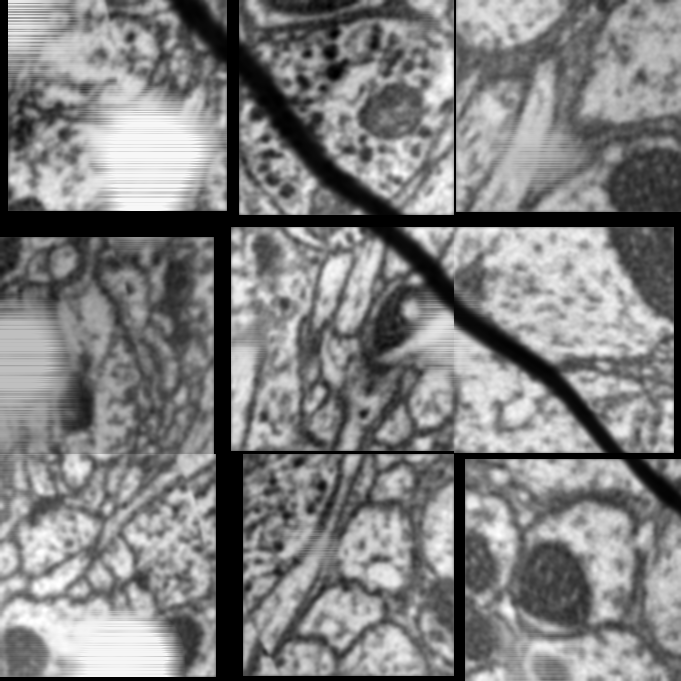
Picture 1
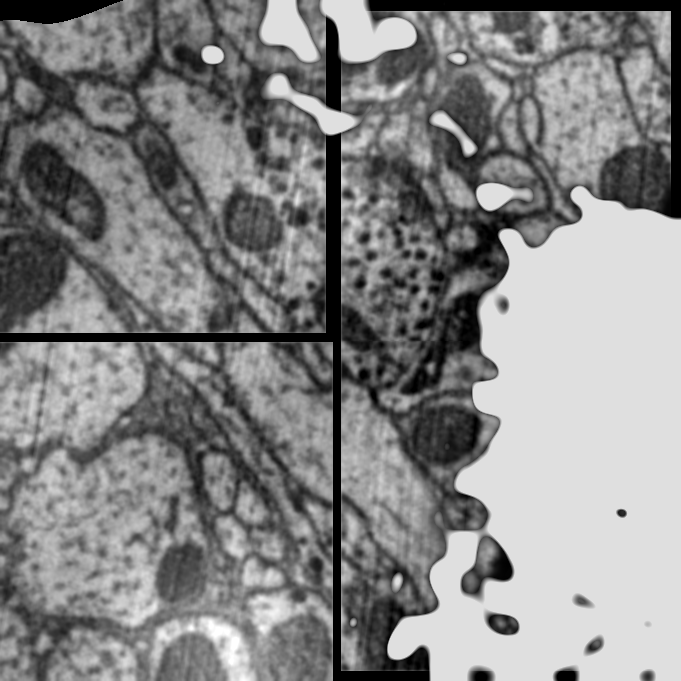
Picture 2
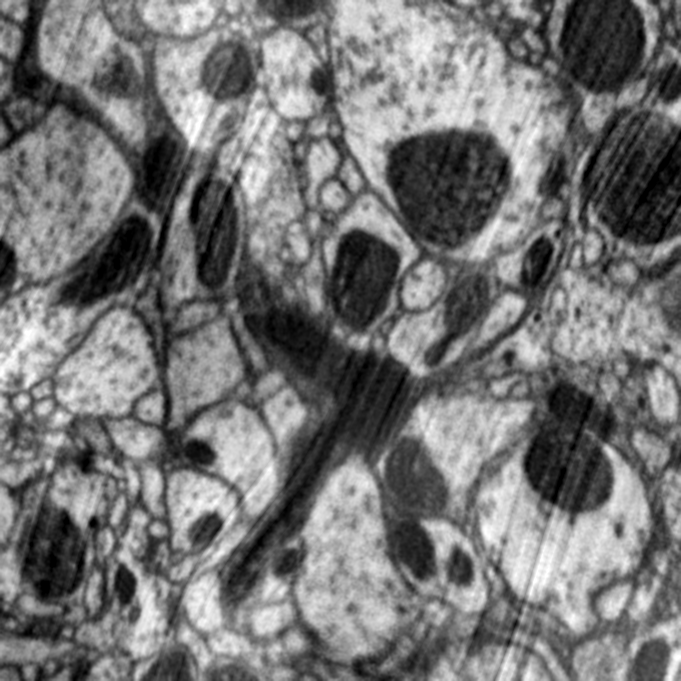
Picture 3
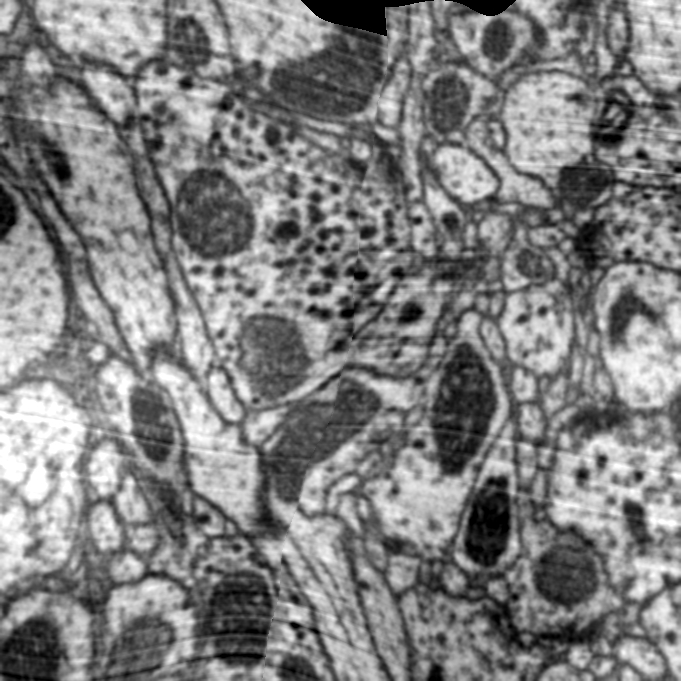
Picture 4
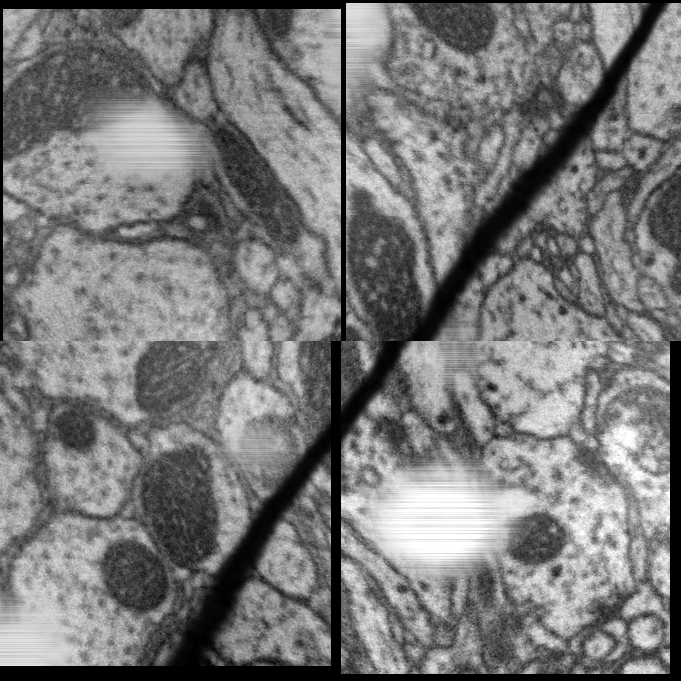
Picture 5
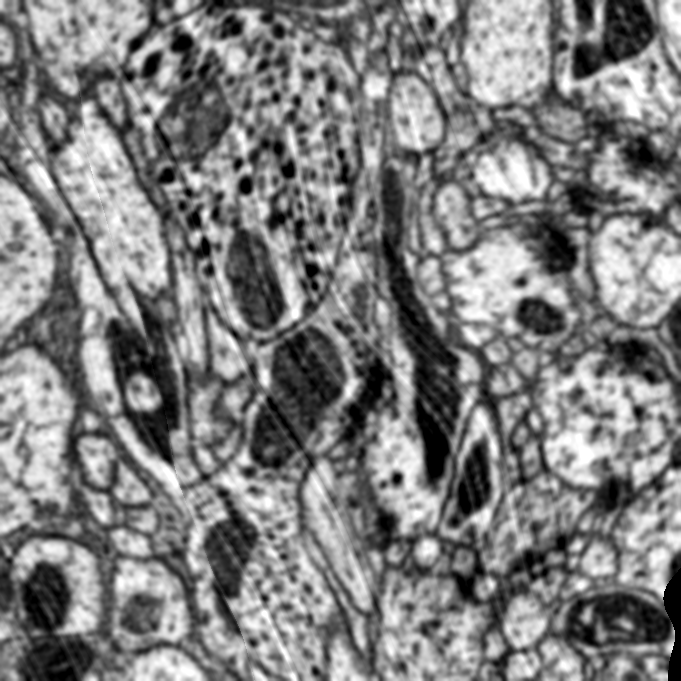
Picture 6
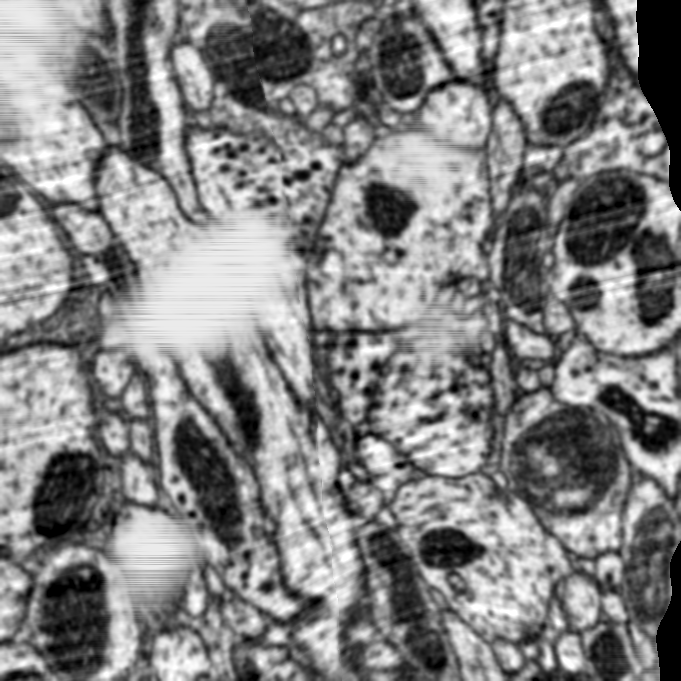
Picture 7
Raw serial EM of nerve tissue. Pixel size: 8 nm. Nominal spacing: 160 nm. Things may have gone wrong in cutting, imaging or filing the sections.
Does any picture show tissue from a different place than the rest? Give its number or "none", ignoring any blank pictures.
3

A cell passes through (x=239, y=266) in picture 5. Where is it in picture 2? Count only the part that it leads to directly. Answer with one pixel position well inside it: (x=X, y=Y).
(x=219, y=471)

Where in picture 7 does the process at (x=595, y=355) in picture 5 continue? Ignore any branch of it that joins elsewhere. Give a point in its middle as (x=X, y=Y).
(x=433, y=408)

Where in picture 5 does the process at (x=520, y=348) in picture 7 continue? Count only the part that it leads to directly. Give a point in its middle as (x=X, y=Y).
(x=653, y=335)

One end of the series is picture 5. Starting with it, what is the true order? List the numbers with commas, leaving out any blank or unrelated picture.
5, 7, 2, 4, 6, 1

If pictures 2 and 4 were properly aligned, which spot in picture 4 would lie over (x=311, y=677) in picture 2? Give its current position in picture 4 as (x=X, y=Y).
(x=151, y=648)

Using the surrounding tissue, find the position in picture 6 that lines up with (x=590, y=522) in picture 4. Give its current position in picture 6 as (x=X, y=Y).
(x=581, y=439)

